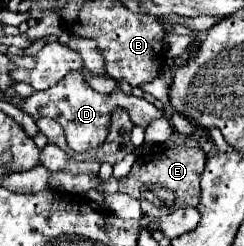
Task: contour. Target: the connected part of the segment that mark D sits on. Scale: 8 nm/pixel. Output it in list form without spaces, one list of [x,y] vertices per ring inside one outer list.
[[[79,70],[69,72],[55,86],[47,88],[43,92],[35,92],[33,96],[25,98],[25,102],[21,104],[21,110],[31,114],[35,120],[39,116],[55,118],[65,130],[69,130],[69,146],[75,152],[87,152],[87,150],[93,150],[93,148],[97,148],[97,146],[101,146],[105,142],[111,112],[115,108],[119,108],[119,106],[123,106],[131,114],[131,120],[133,120],[135,126],[147,126],[153,118],[159,118],[163,114],[153,104],[149,104],[145,98],[137,98],[133,94],[129,96],[129,94],[123,94],[121,90],[117,90],[117,92],[113,92],[109,96],[91,90],[91,86],[85,82],[85,78],[81,76]]]

